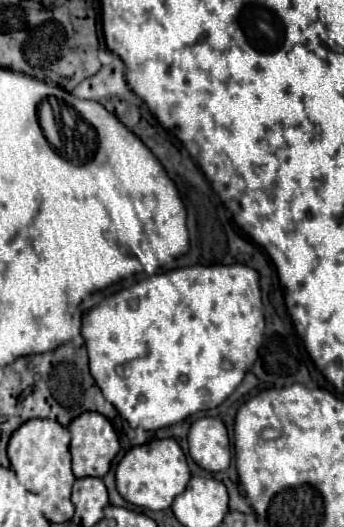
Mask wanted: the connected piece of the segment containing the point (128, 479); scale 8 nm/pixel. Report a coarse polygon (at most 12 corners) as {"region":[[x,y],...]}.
{"region":[[172,438],[130,448],[116,468],[120,496],[170,508],[190,480]]}

